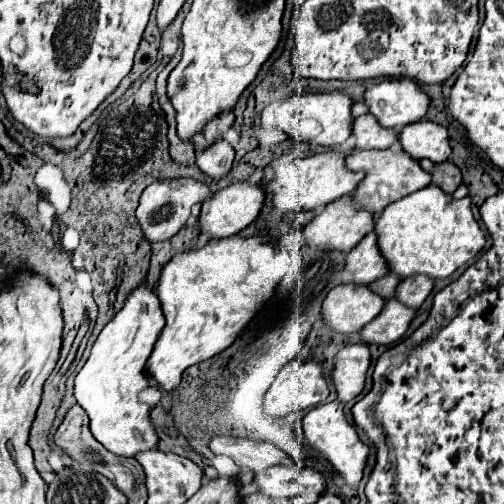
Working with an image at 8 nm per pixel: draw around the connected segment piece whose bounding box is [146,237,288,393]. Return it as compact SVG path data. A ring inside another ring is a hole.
M230 237L230 239L212 239L202 249L186 251L174 255L164 269L160 271L160 279L156 285L156 295L160 299L166 325L156 339L156 347L148 357L148 375L156 381L156 385L164 391L174 391L180 385L184 369L206 361L220 351L224 351L240 333L240 329L256 315L256 311L272 297L274 287L288 271L288 251L278 247L272 239L264 237Z

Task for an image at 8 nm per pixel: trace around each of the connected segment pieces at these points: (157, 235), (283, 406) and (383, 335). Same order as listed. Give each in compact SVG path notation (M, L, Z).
M190 177L172 179L172 181L156 181L148 185L144 193L140 195L140 203L136 209L136 219L140 223L140 229L144 231L144 239L148 239L148 243L156 243L176 235L184 227L186 219L190 217L190 207L194 203L202 203L208 193L210 193L208 185Z
M294 359L292 363L288 363L274 379L274 383L270 385L270 389L264 395L264 413L272 415L272 417L284 417L290 413L298 413L298 411L306 411L316 407L318 403L326 401L328 397L328 383L322 377L322 365L314 363L314 361L298 361Z
M388 299L378 319L372 319L372 323L360 329L360 341L366 345L396 343L406 333L412 317L414 317L414 309L402 303L396 303L396 299Z

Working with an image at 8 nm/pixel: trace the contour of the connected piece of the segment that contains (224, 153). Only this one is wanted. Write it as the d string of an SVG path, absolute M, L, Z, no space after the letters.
M224 139L216 141L212 147L208 147L196 157L196 165L200 167L200 171L210 175L212 179L222 179L224 175L228 175L232 169L232 161L234 149Z

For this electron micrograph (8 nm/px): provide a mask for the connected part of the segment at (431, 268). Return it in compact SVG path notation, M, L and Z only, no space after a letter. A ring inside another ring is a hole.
M428 185L388 205L376 219L378 249L388 263L390 273L406 279L410 275L428 275L446 279L458 267L474 259L486 245L487 234L480 229L472 213L470 197L454 199L442 193L440 187Z

